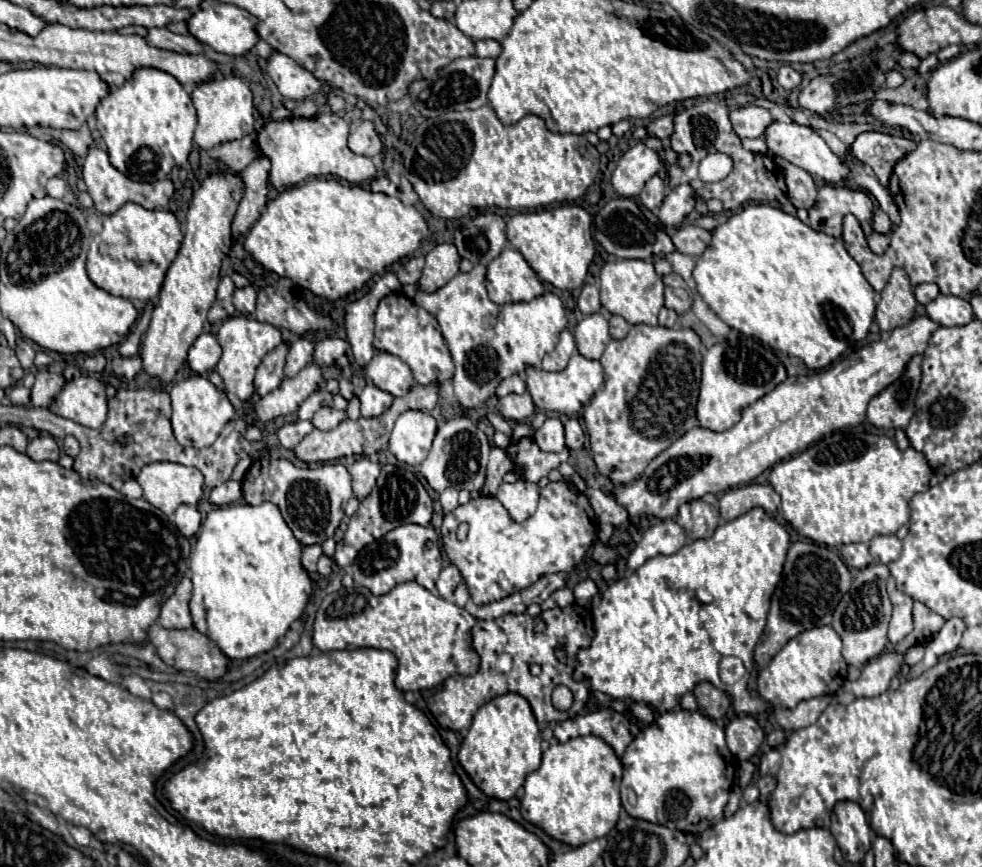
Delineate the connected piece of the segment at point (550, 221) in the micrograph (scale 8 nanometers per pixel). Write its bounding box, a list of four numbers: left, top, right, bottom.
[506,206,594,290]

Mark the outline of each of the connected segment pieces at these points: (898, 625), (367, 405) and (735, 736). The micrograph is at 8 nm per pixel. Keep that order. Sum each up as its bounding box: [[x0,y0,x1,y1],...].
[[888,578,912,644],[358,382,394,418],[726,716,764,760]]

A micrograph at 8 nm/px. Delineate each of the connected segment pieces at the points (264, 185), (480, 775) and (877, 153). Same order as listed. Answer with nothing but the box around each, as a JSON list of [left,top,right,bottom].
[[232,156,270,238],[458,692,542,800],[850,132,916,186]]

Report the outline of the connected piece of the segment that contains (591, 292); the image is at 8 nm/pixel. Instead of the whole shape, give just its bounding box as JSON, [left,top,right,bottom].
[578,284,600,314]

